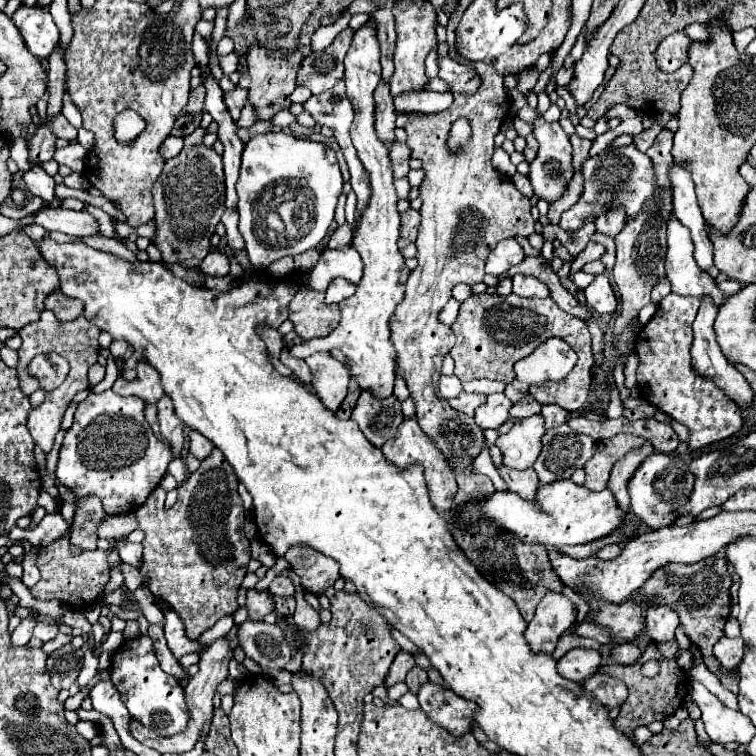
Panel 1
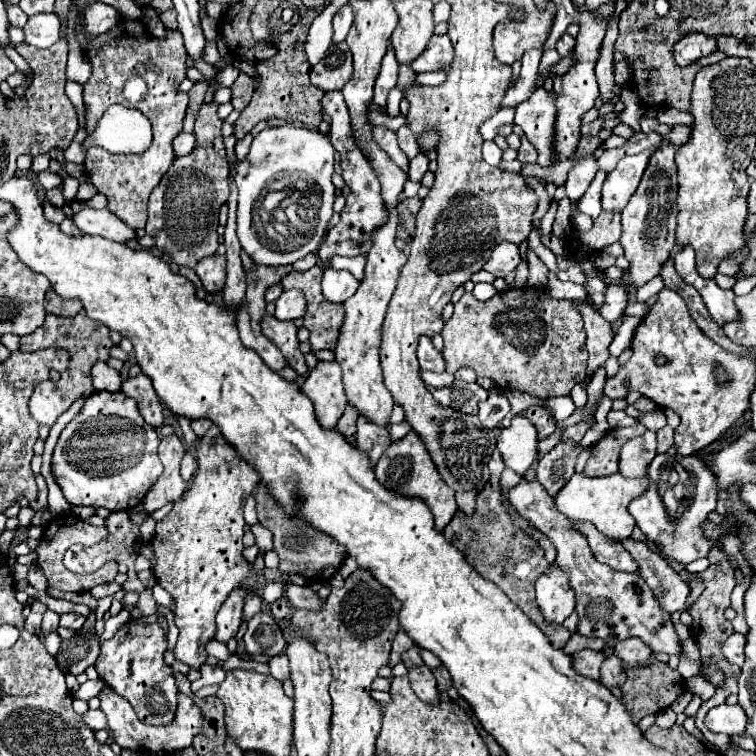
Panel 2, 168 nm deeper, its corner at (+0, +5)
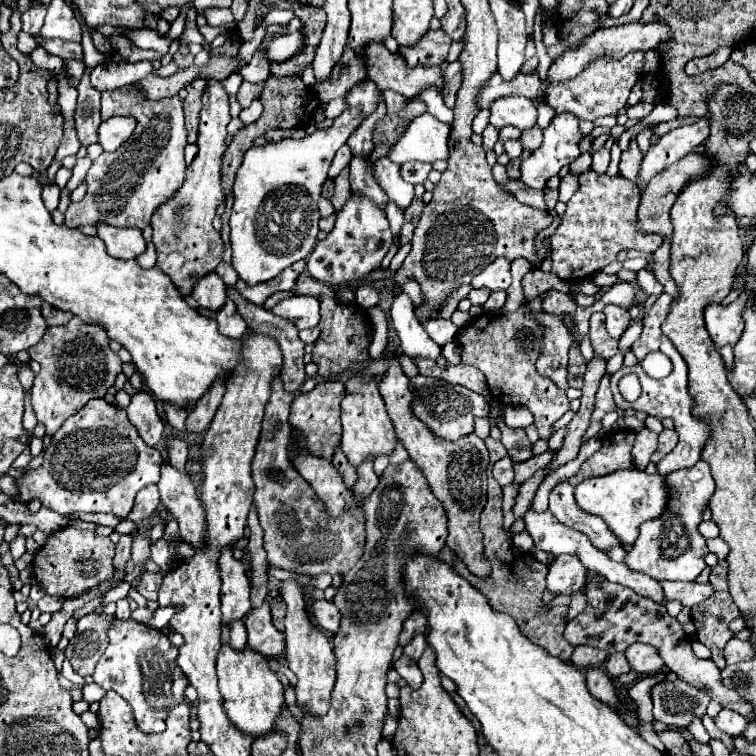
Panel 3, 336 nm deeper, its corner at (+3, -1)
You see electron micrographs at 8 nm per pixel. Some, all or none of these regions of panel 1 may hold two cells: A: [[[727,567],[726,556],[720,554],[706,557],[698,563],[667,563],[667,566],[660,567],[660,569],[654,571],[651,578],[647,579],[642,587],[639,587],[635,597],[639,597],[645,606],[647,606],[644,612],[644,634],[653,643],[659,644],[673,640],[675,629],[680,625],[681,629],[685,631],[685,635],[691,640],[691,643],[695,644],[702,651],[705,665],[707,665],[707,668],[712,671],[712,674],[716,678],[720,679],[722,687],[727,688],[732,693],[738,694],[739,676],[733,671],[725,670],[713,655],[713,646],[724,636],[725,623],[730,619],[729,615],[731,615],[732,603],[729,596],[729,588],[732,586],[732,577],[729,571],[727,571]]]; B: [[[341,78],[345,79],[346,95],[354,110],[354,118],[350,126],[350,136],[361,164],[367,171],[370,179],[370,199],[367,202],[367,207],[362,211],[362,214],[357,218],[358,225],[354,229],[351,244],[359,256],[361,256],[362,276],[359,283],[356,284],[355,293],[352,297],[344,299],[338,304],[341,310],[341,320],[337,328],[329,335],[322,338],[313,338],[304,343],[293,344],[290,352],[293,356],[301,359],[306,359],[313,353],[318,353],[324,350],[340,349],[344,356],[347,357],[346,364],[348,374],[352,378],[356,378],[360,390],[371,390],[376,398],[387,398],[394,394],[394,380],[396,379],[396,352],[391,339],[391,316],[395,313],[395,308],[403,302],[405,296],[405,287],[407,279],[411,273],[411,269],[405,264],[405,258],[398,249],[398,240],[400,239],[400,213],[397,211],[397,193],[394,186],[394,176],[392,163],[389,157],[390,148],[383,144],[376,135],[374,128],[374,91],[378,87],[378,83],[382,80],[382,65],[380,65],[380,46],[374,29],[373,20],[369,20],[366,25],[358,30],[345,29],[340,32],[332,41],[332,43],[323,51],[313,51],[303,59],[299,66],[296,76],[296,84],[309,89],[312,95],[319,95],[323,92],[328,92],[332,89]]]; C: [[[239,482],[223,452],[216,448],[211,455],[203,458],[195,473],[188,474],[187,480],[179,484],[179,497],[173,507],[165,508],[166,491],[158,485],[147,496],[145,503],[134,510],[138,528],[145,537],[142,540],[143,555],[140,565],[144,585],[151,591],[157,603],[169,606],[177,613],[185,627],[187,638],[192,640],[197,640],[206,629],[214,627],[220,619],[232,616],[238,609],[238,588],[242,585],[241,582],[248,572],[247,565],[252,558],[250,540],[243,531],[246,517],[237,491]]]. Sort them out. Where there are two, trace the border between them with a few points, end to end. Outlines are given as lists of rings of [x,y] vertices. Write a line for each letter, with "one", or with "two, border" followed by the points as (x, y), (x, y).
A: two, border (647, 607), (652, 604), (670, 606), (676, 612), (680, 624)
B: two, border (353, 31), (350, 45), (343, 60), (344, 77)
C: one

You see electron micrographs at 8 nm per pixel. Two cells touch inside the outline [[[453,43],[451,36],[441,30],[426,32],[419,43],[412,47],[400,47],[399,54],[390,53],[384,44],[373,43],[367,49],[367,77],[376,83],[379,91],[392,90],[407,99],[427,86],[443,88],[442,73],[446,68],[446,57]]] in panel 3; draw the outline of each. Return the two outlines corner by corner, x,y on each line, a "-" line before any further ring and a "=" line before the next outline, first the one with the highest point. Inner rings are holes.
441,30
426,32
419,43
412,47
400,47
399,55
410,68
446,68
446,57
453,43
451,36
=
373,43
367,49
367,77
376,83
379,91
392,90
407,99
422,91
427,86
443,88
441,68
410,68
399,54
390,53
384,44

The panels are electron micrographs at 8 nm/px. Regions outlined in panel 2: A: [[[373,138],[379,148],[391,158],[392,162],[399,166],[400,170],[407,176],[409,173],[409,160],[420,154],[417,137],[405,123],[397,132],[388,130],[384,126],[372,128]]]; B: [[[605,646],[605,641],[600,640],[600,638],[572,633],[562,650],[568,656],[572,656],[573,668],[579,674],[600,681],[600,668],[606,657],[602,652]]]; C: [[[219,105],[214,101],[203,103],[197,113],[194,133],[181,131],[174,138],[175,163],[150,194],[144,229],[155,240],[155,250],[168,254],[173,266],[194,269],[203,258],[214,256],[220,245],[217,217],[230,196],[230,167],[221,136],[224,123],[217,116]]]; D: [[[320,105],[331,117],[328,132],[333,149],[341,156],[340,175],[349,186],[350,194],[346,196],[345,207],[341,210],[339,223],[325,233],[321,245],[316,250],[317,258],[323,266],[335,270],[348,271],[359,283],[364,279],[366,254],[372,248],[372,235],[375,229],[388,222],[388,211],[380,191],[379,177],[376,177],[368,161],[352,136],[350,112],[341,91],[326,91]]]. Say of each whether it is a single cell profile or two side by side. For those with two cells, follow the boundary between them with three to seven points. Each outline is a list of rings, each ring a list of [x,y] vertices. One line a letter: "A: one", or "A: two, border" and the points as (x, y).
A: two, border (396, 133), (397, 143), (409, 159)
B: two, border (601, 651), (584, 648), (577, 651), (572, 657)
C: two, border (194, 133), (195, 142), (193, 149), (189, 153), (176, 157)
D: two, border (365, 255), (346, 256), (335, 254), (329, 259), (327, 265)

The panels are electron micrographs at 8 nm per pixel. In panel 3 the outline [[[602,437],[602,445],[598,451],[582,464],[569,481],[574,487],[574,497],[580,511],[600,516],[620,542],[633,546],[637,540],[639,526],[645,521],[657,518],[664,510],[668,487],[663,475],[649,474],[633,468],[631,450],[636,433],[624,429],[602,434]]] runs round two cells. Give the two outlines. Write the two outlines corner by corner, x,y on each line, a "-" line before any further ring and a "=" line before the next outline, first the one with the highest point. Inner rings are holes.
618,430
618,432
602,434
602,445
594,452
589,460
580,467
577,474
569,479
572,487
588,478
606,476
616,472
633,468
631,450
636,439
632,430
=
636,468
616,470
606,476
588,478
574,487
576,505
580,511
600,516
620,542
628,546
633,546
637,540
641,524
660,516
667,496
668,487
663,475
649,474

